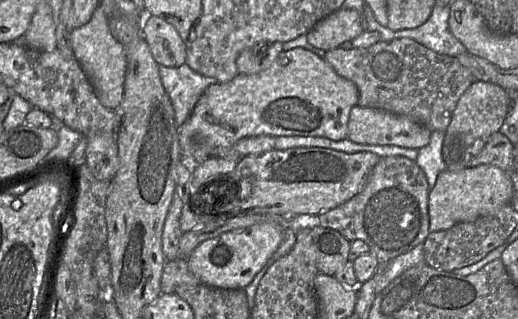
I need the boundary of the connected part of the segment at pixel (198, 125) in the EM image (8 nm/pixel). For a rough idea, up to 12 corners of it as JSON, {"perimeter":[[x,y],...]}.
{"perimeter":[[299,47],[204,90],[181,163],[250,136],[347,139],[357,86]]}

